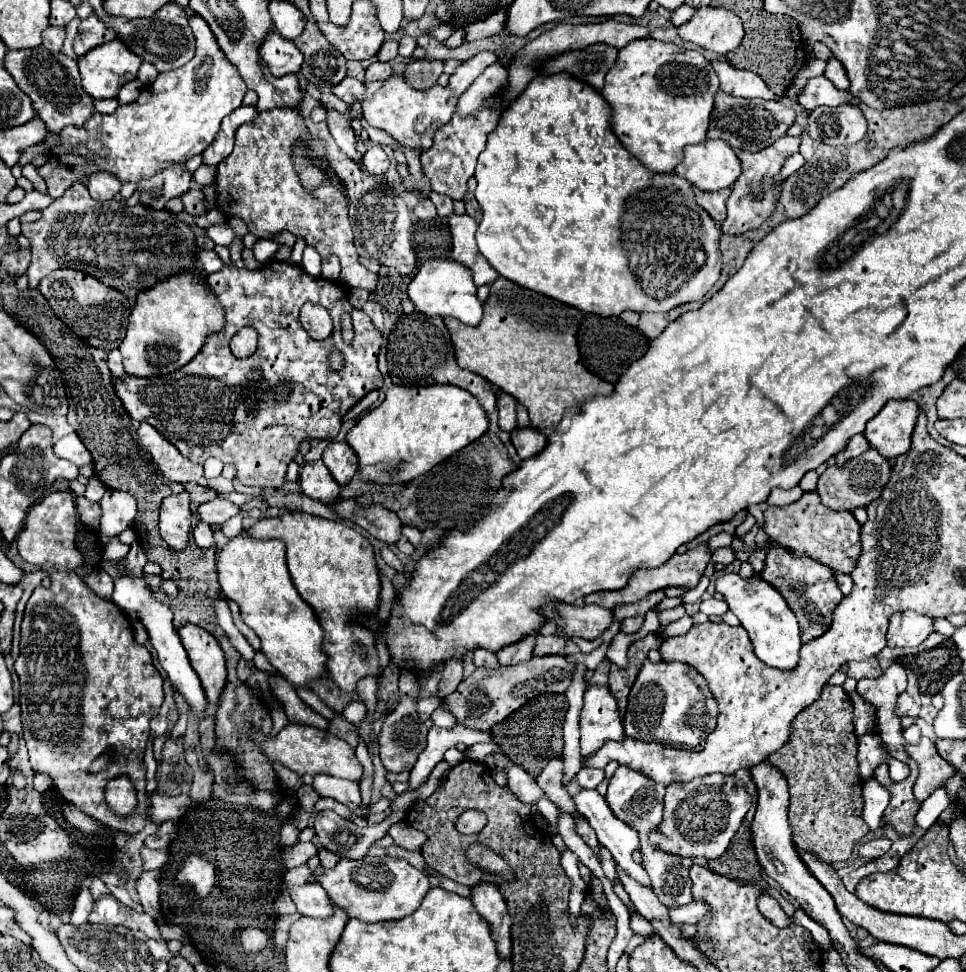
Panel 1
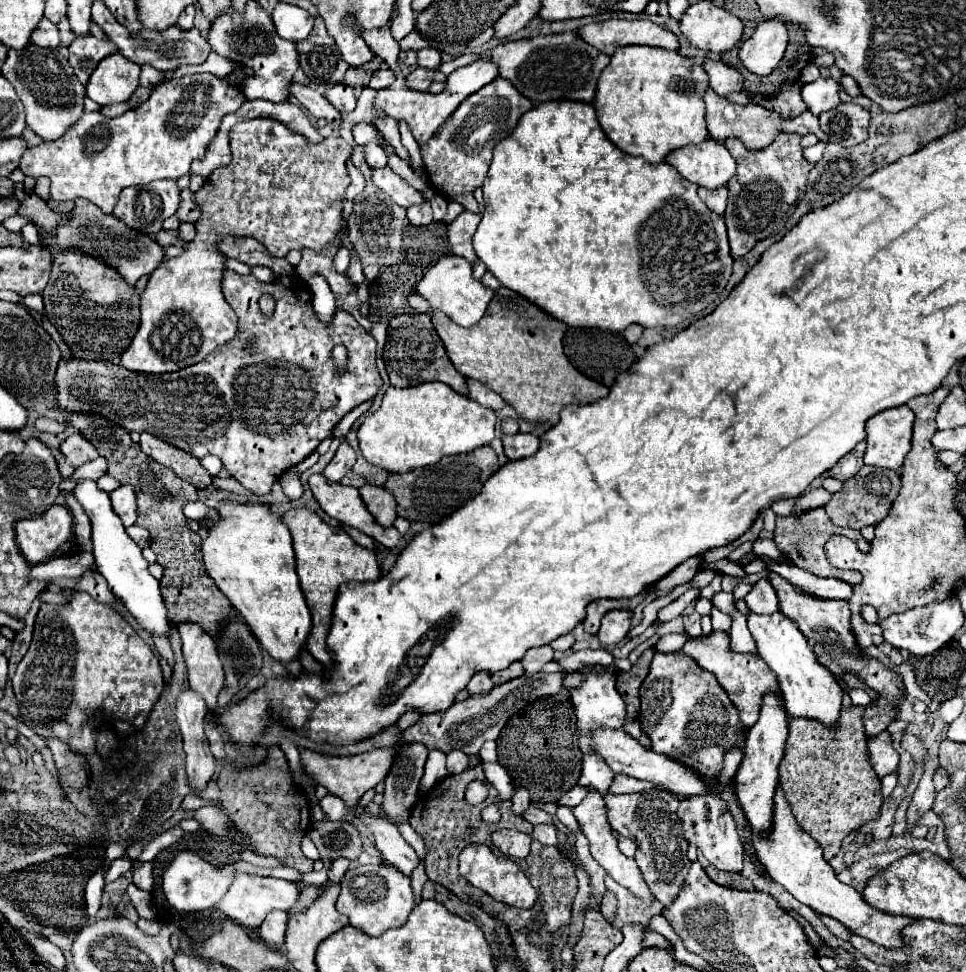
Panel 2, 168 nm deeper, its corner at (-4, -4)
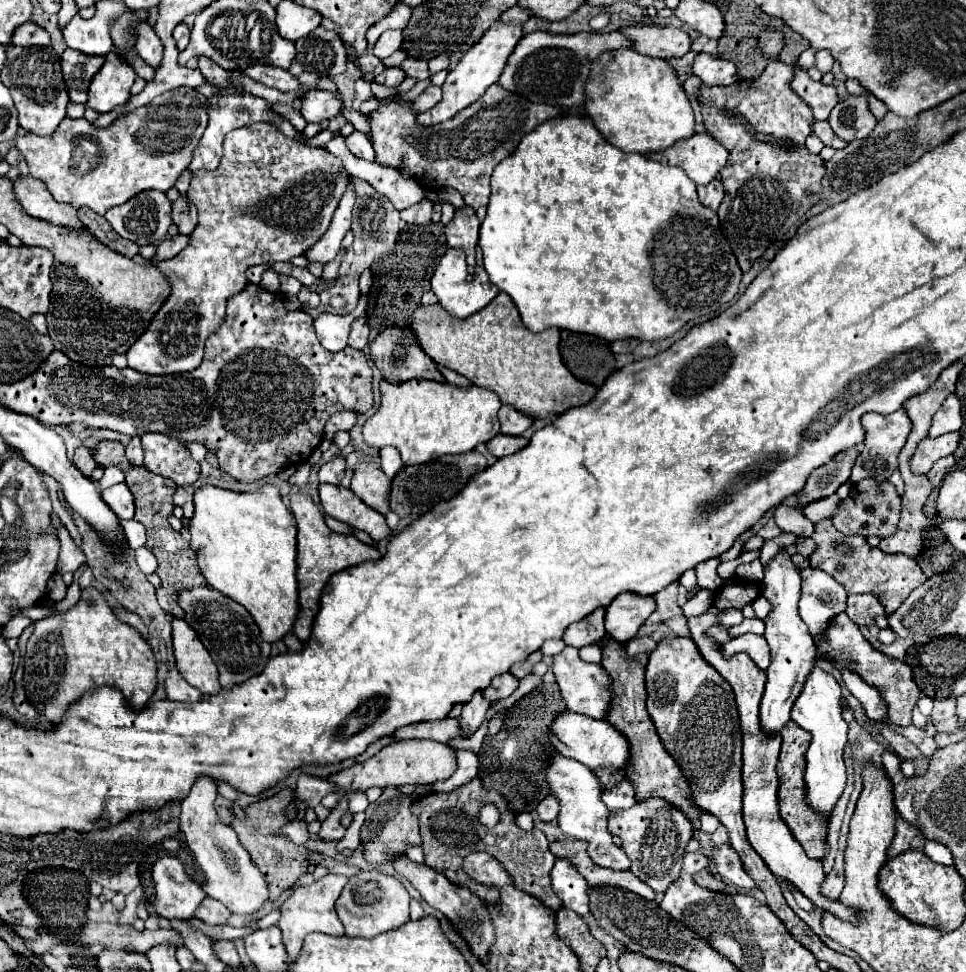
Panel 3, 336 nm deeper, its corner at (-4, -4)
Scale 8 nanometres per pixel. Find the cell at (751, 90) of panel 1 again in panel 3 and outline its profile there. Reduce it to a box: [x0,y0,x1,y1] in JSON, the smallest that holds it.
[692,52,738,86]

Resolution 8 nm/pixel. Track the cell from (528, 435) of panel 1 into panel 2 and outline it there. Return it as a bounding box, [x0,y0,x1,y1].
[502,434,540,460]

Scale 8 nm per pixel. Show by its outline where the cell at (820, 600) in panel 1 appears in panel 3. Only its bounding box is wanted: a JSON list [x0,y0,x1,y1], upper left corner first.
[816,614,920,726]

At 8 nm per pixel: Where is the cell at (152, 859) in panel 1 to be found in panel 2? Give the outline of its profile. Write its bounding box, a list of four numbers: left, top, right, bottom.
[133,862,154,892]

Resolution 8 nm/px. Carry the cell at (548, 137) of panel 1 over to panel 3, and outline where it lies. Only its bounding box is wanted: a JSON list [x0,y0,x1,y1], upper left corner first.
[480,116,742,342]

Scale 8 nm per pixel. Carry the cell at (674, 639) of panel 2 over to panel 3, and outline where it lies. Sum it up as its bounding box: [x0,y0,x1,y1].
[729,618,765,638]

